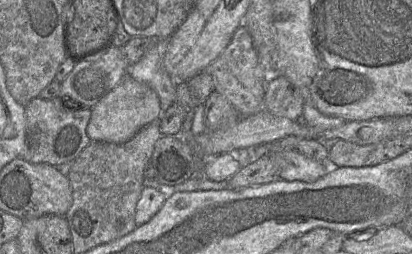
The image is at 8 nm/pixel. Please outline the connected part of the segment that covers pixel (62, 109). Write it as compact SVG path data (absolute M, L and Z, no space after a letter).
M36 97L25 106L25 117L27 154L18 158L30 163L59 166L73 162L91 142L87 135L91 108L77 106L70 99L63 101L59 97L52 99Z

